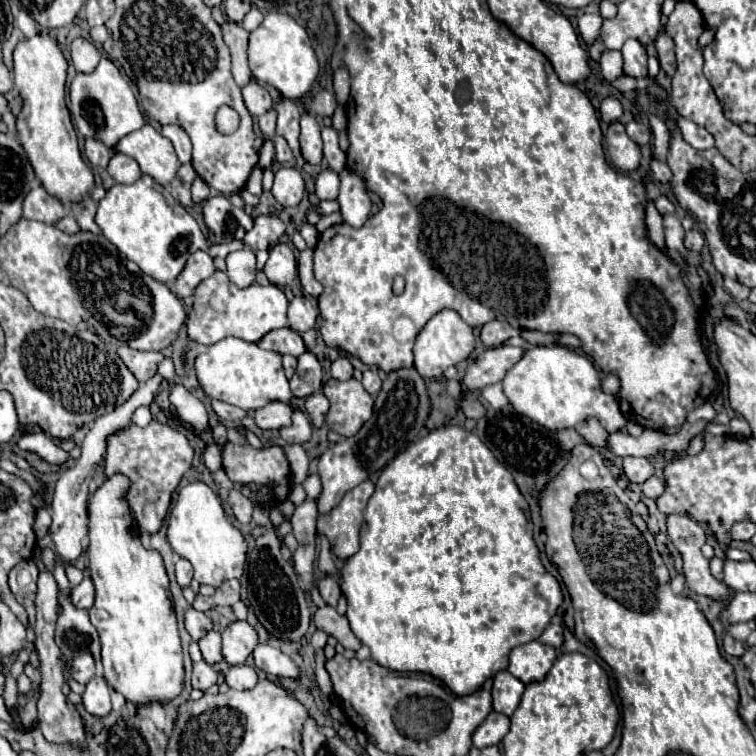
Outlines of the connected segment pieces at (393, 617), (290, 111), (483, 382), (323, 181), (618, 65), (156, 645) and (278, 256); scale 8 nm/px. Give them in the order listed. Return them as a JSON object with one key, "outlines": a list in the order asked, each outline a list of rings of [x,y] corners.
{"outlines":[[[[451,424],[435,428],[427,436],[409,443],[389,466],[385,466],[375,484],[375,492],[365,508],[365,524],[361,528],[361,548],[357,554],[345,560],[339,584],[347,598],[347,618],[351,630],[371,650],[371,658],[377,664],[397,672],[431,674],[439,678],[457,696],[473,694],[475,690],[481,688],[481,684],[487,678],[495,676],[499,670],[505,670],[511,648],[527,644],[529,640],[537,640],[545,630],[545,626],[549,624],[555,610],[559,608],[559,604],[563,602],[563,594],[557,580],[551,574],[547,574],[547,570],[539,560],[539,550],[533,542],[533,526],[529,522],[529,508],[517,484],[513,482],[513,476],[509,476],[509,470],[495,460],[493,452],[489,452],[489,448],[485,448],[485,444],[473,432],[467,432]]],[[[279,98],[275,102],[275,108],[277,108],[277,136],[283,136],[287,140],[287,144],[291,146],[293,154],[295,154],[295,160],[297,160],[297,166],[303,168],[305,166],[305,158],[301,156],[301,146],[299,146],[299,108],[293,100],[285,100],[285,98]]],[[[497,346],[489,348],[483,354],[479,354],[467,368],[465,378],[461,380],[467,390],[481,390],[489,384],[501,382],[505,372],[517,364],[523,356],[523,348],[517,346]]],[[[331,168],[321,170],[319,176],[315,178],[315,194],[321,200],[335,200],[339,194],[339,186],[341,186],[339,172],[333,172]]],[[[605,50],[599,64],[601,64],[601,72],[605,80],[613,82],[623,76],[623,56],[619,50]]],[[[113,474],[113,476],[105,478],[103,484],[93,494],[89,494],[89,504],[87,504],[87,512],[89,512],[89,550],[87,550],[87,556],[89,556],[91,580],[93,580],[95,592],[97,592],[95,604],[89,610],[89,616],[91,616],[91,624],[97,628],[99,638],[101,638],[101,658],[103,658],[107,684],[113,686],[117,692],[121,692],[133,704],[143,704],[147,700],[165,702],[165,700],[175,698],[183,690],[183,654],[181,654],[181,640],[179,640],[179,630],[177,630],[177,616],[175,616],[175,610],[173,610],[171,596],[169,596],[169,578],[167,578],[167,572],[165,572],[163,558],[161,558],[161,554],[157,550],[147,550],[141,544],[141,534],[137,532],[137,524],[133,524],[133,514],[129,512],[129,504],[125,500],[125,492],[127,490],[129,490],[129,478],[121,476],[121,474]]],[[[275,244],[269,250],[269,260],[263,268],[269,282],[275,286],[289,286],[297,276],[297,260],[287,244]]]]}

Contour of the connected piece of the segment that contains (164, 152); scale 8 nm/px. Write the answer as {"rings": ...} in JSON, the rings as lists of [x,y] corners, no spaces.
{"rings":[[[149,124],[127,134],[117,144],[115,152],[135,158],[141,172],[153,176],[153,180],[157,180],[161,186],[169,186],[181,168],[181,162],[173,152],[173,144],[169,144],[169,140],[165,140],[165,136],[161,136]]]}

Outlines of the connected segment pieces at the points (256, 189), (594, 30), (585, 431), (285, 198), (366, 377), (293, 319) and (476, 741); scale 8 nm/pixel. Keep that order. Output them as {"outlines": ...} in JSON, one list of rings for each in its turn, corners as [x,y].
{"outlines":[[[[257,166],[253,172],[251,172],[251,178],[249,178],[249,182],[247,182],[247,190],[251,192],[251,194],[261,194],[261,178],[263,178],[263,170]]],[[[584,14],[577,19],[579,35],[589,47],[600,38],[602,23],[603,18],[600,14]]],[[[591,418],[591,420],[585,420],[577,432],[587,440],[587,444],[591,446],[599,446],[599,448],[605,448],[609,444],[609,432],[601,426],[599,420]]],[[[285,166],[275,174],[275,184],[271,194],[281,206],[297,206],[303,198],[305,182],[301,173],[293,166]]],[[[371,370],[363,372],[363,386],[371,396],[377,396],[377,392],[381,390],[381,384],[383,380],[377,376],[377,372],[371,372]]],[[[295,296],[289,302],[289,312],[287,312],[289,328],[293,328],[299,334],[303,334],[303,332],[314,328],[318,315],[319,309],[316,298]]],[[[491,712],[483,720],[483,724],[473,732],[473,746],[487,748],[487,746],[499,744],[507,732],[509,732],[509,718],[505,714]]]]}

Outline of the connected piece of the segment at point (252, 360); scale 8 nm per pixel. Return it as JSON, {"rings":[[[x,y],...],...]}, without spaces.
{"rings":[[[225,338],[209,346],[207,352],[195,358],[195,372],[203,392],[211,400],[221,400],[249,412],[259,410],[273,400],[289,402],[293,398],[289,390],[289,380],[283,374],[281,356],[241,338]]]}

